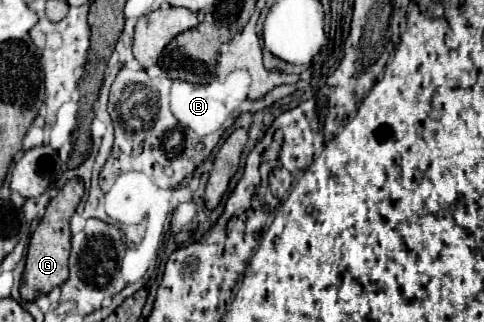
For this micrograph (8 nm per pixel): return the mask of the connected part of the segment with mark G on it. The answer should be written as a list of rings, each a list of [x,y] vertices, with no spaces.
[[[72,178],[64,184],[64,188],[50,200],[44,218],[40,220],[38,228],[32,232],[26,266],[20,282],[20,296],[22,300],[34,300],[40,294],[48,294],[52,288],[62,286],[68,278],[68,256],[70,256],[70,228],[68,220],[74,214],[80,198],[84,194],[84,184],[78,178]]]

